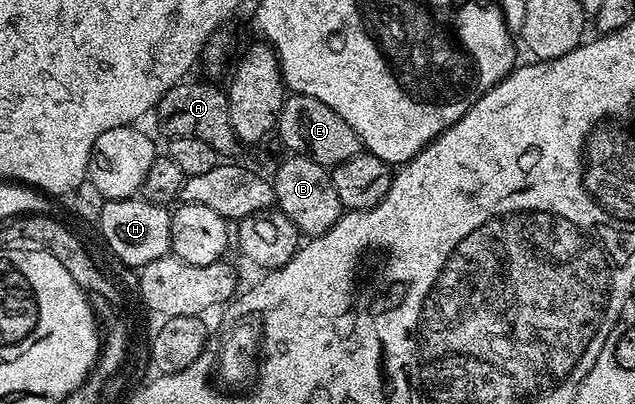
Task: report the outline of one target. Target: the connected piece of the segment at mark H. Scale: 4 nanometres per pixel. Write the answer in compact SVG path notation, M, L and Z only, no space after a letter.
M144 198L131 200L106 200L103 214L99 221L101 236L105 244L133 270L139 270L147 262L155 262L159 258L170 255L171 222L173 217L168 207L152 204Z

